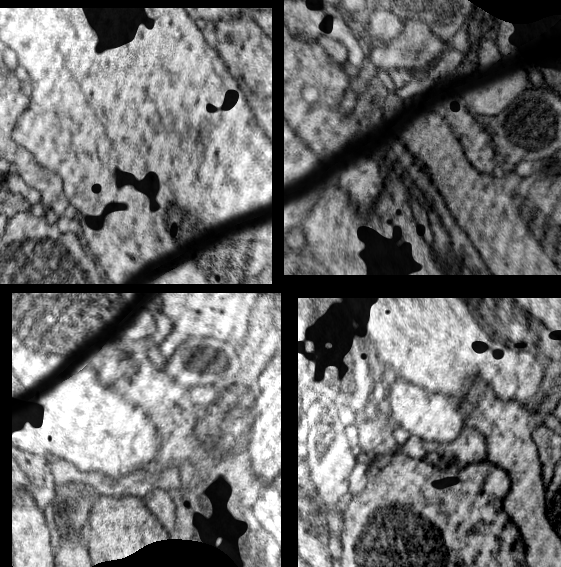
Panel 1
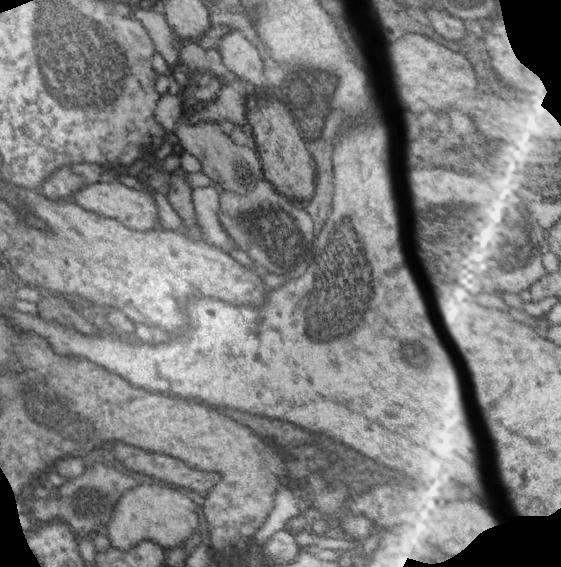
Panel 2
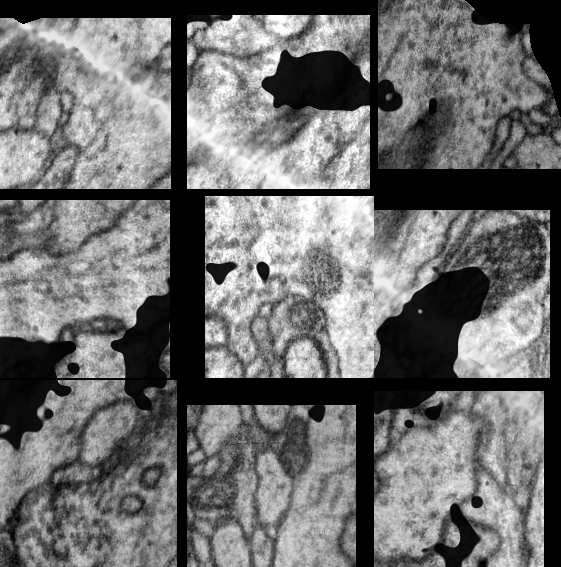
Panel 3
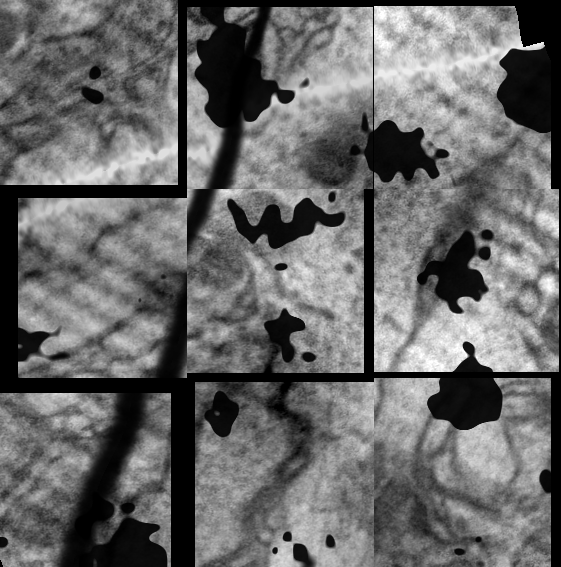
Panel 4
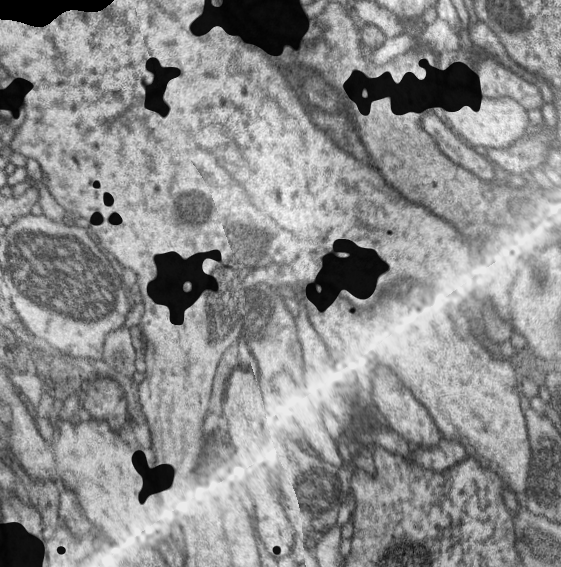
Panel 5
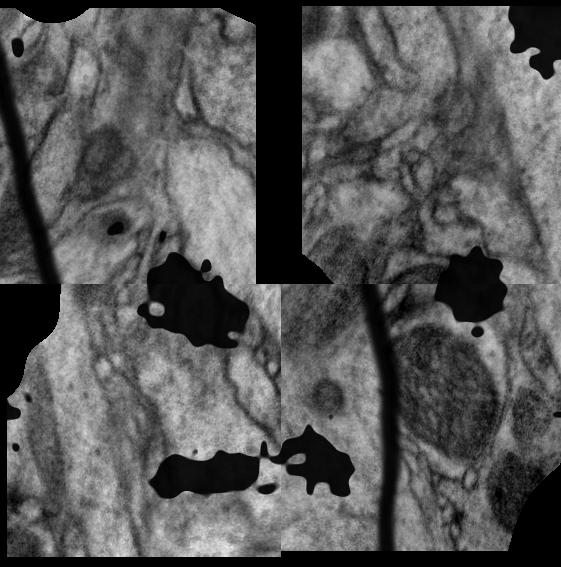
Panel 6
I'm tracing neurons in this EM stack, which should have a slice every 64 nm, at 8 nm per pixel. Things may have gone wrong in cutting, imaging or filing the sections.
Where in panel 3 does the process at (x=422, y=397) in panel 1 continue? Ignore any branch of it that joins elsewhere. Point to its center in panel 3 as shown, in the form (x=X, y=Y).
(x=107, y=432)

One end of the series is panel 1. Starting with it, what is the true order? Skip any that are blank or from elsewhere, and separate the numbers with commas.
1, 6, 2, 5, 4, 3

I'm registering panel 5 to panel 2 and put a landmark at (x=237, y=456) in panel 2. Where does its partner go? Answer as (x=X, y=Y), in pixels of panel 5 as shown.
(x=391, y=133)

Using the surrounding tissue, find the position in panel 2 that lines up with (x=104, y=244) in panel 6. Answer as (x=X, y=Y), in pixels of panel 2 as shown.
(x=374, y=146)

